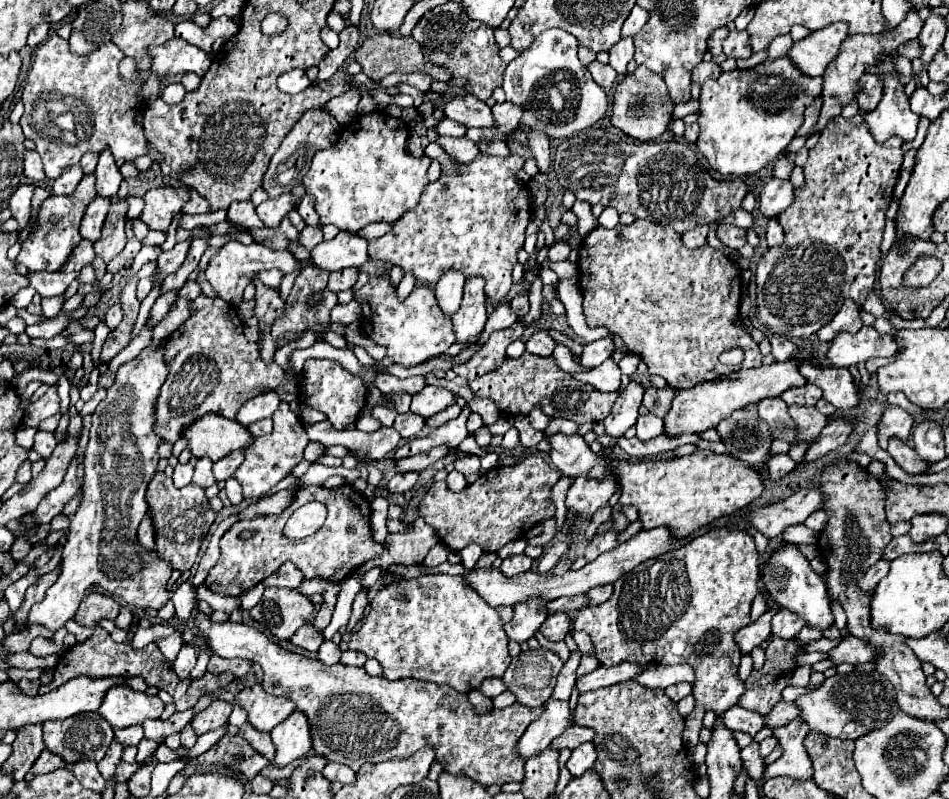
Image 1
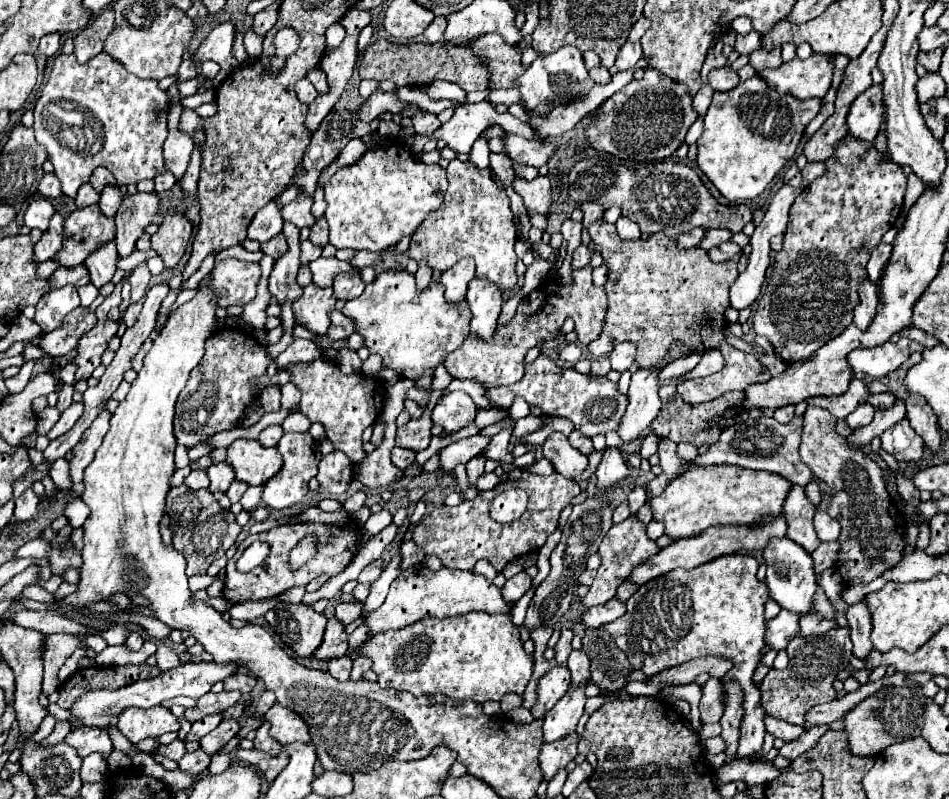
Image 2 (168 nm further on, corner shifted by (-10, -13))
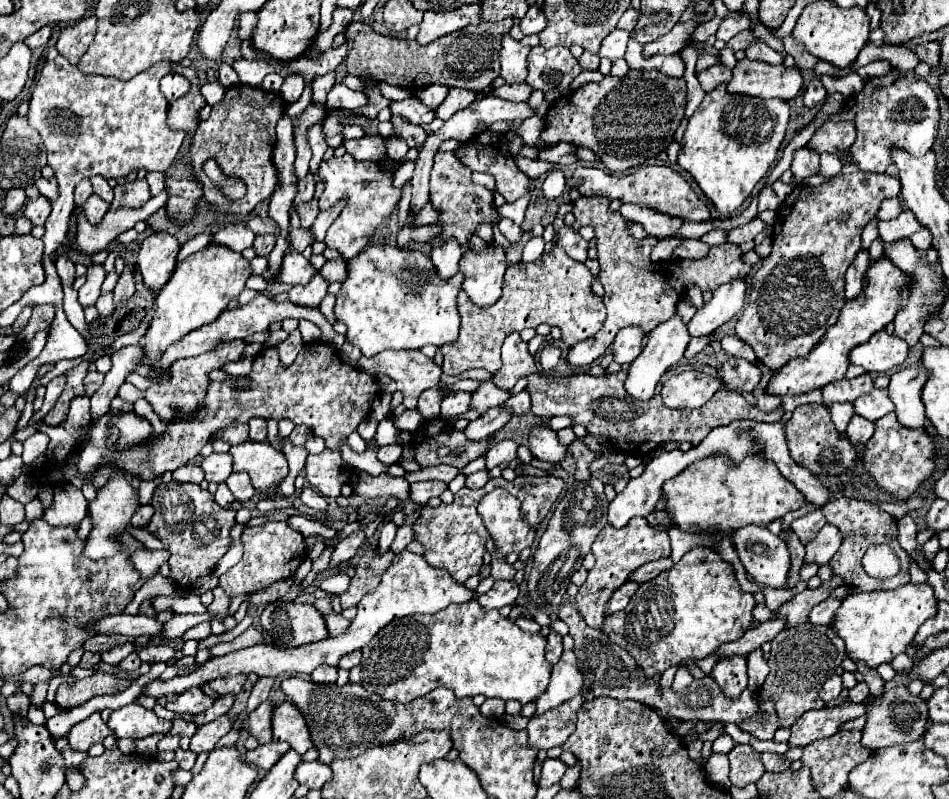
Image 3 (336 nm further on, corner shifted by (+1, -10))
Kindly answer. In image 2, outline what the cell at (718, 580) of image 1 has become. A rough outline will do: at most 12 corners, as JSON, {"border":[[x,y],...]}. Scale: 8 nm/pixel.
{"border":[[727,554],[643,584],[603,626],[657,676],[733,660],[745,692],[739,758],[765,724],[753,672],[765,646],[759,562]]}

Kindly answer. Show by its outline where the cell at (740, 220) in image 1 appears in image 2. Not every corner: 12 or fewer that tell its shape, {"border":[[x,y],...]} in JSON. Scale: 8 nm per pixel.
{"border":[[707,230],[697,248],[711,250],[729,240],[729,230]]}

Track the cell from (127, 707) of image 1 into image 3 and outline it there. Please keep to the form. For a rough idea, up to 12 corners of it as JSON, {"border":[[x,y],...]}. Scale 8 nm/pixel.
{"border":[[132,703],[112,711],[108,727],[118,737],[168,733],[172,723]]}

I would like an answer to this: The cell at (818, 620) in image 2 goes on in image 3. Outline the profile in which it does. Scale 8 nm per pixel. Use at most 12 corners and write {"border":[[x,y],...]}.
{"border":[[838,599],[812,607],[808,621],[812,625],[830,625],[836,617]]}

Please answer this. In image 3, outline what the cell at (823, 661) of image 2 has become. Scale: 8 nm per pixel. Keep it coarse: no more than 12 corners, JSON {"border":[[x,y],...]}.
{"border":[[832,625],[778,633],[760,697],[780,727],[826,705],[844,641]]}

